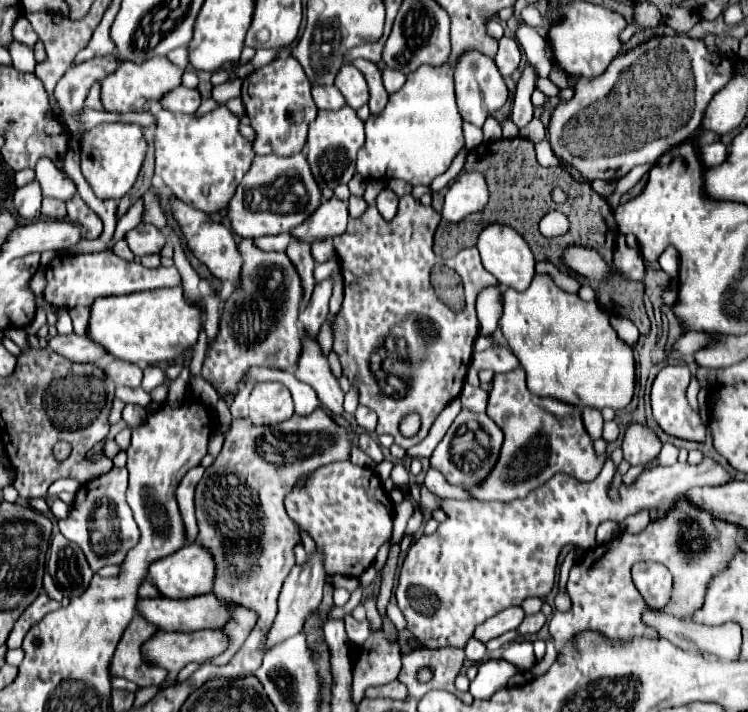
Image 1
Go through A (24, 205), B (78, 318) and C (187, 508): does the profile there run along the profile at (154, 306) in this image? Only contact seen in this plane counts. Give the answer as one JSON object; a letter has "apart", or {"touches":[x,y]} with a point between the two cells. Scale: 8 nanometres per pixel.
{"A":"apart","B":{"touches":[87,321]},"C":"apart"}

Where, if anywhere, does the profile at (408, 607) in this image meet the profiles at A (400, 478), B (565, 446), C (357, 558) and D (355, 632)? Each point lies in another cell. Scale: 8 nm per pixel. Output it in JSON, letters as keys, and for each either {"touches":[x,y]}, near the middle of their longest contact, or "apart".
{"A":"apart","B":{"touches":[543,485]},"C":"apart","D":"apart"}

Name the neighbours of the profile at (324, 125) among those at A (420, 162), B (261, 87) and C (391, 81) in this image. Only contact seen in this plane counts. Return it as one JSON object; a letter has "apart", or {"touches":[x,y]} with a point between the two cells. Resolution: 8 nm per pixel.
{"A":{"touches":[359,147]},"B":{"touches":[308,128]},"C":"apart"}

